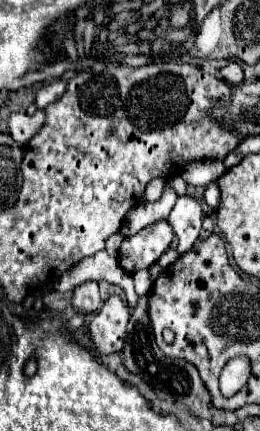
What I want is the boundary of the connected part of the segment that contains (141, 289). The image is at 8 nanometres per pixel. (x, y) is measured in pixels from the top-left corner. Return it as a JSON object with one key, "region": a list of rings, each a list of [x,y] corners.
{"region":[[[139,270],[133,274],[133,280],[135,280],[135,292],[139,296],[147,294],[149,288],[151,288],[151,278],[149,278],[149,270]]]}

